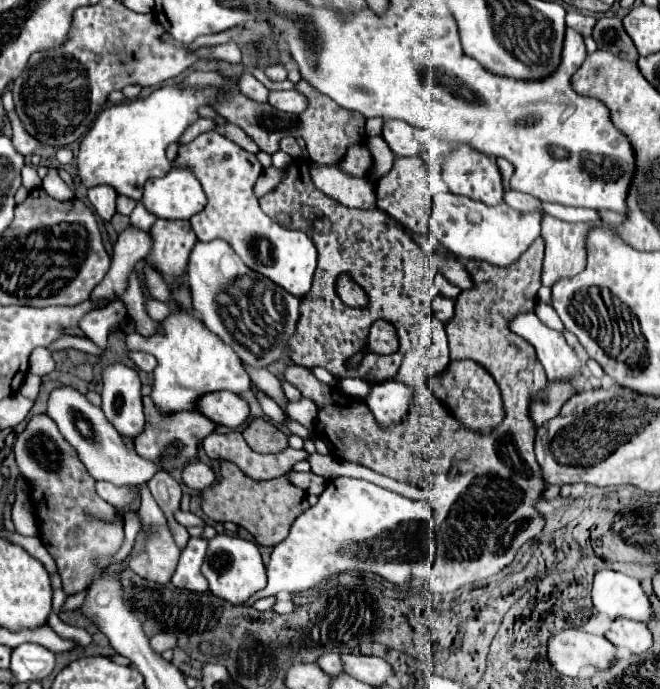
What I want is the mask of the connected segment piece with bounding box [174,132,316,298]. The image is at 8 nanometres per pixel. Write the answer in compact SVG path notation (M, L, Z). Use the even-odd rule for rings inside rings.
M204 132L190 144L180 146L174 164L190 168L208 196L206 210L190 220L200 242L210 242L216 238L228 242L242 262L248 264L248 268L270 278L274 284L298 298L310 290L316 270L316 248L304 232L280 226L258 206L258 198L252 192L252 182L260 176L262 164L256 154L242 150L218 132Z

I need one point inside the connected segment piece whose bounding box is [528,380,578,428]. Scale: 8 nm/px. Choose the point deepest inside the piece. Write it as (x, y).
(546, 404)

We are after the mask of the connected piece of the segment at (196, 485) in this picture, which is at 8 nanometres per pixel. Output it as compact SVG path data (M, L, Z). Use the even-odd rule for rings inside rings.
M192 462L184 468L182 472L182 480L188 488L194 488L194 490L204 490L208 486L214 484L216 476L212 472L210 466L206 466L204 462Z

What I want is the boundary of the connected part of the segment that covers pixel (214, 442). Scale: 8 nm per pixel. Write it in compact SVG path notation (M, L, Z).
M232 430L228 434L214 432L202 442L202 448L210 458L234 462L248 478L258 482L282 476L292 470L296 462L308 460L308 452L294 448L288 448L286 452L278 454L258 454L246 444L238 430Z

